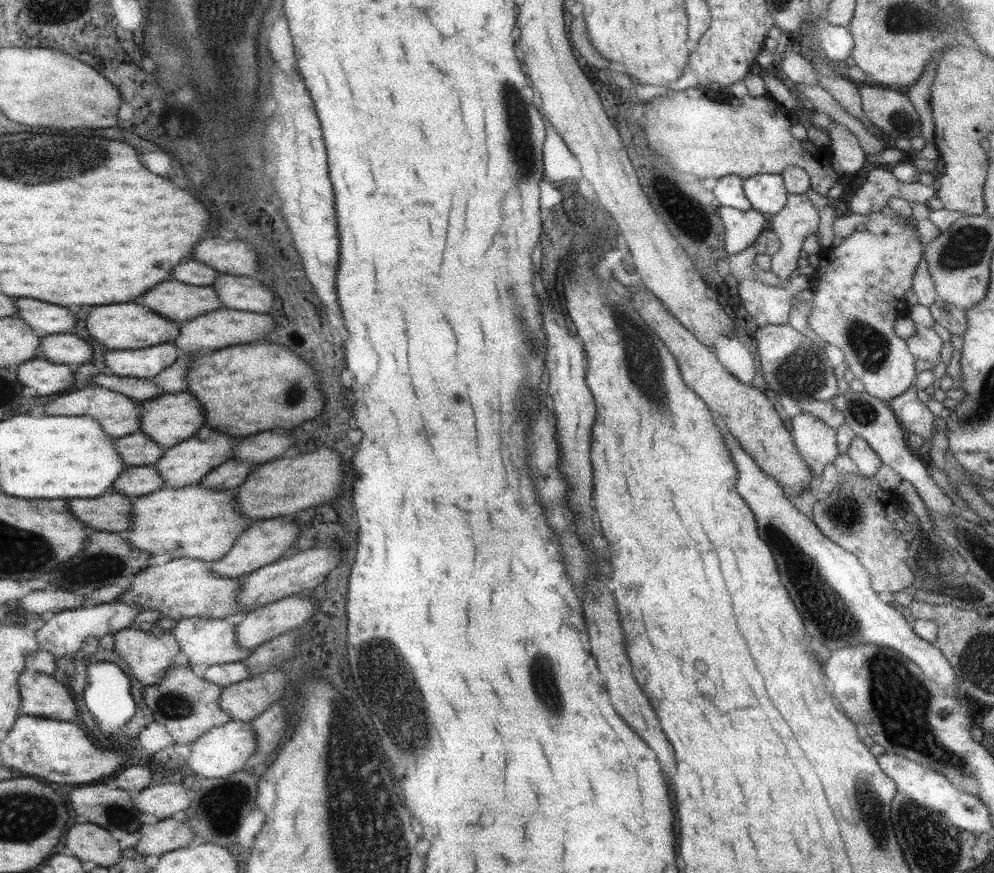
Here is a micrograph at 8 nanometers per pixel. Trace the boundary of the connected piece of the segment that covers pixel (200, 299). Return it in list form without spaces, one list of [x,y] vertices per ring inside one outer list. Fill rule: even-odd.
[[[175,280],[157,282],[133,302],[178,324],[223,307],[212,286],[185,286]]]

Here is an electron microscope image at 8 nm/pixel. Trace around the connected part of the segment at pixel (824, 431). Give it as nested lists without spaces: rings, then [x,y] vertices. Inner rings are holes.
[[[800,412],[790,422],[791,438],[797,452],[812,470],[812,478],[818,482],[822,468],[839,456],[835,444],[836,430],[809,413]]]

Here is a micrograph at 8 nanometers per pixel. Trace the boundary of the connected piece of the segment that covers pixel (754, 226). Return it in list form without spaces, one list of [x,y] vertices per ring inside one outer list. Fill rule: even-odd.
[[[720,206],[718,210],[724,226],[724,246],[729,254],[735,254],[752,245],[755,238],[767,228],[765,216],[755,209],[742,211]]]

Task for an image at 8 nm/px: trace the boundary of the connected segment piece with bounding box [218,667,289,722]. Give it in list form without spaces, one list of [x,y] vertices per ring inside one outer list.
[[[280,667],[228,685],[221,689],[218,696],[219,708],[232,720],[250,722],[281,699],[288,681]]]

